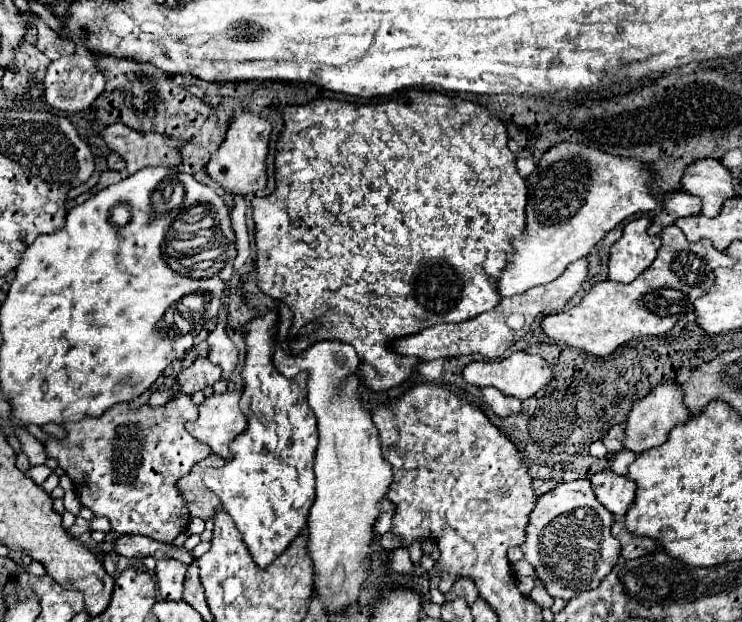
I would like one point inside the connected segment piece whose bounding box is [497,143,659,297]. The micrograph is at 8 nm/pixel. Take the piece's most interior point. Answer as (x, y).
(577, 194)

